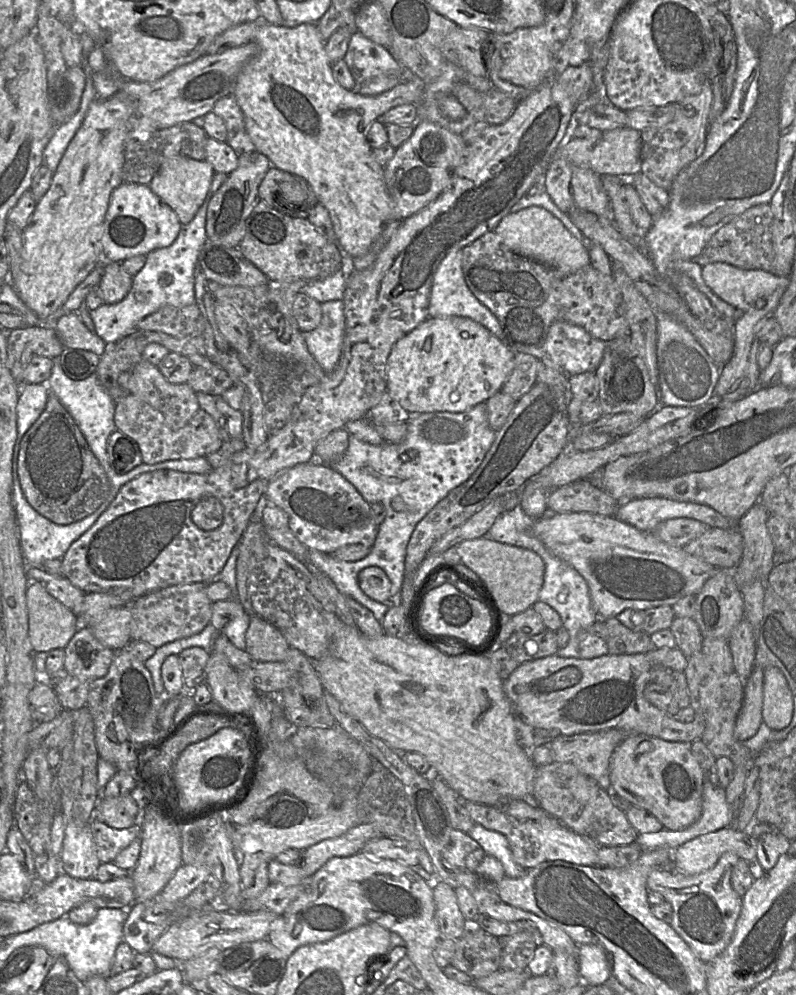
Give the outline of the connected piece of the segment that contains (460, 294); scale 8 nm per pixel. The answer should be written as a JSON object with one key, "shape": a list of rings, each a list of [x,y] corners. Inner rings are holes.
{"shape":[[[462,249],[452,250],[440,262],[433,276],[428,307],[428,316],[432,318],[459,316],[470,318],[484,326],[499,339],[502,329],[496,316],[473,295],[468,288],[462,270]]]}

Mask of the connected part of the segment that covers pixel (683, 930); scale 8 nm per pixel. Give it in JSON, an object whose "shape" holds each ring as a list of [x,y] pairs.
{"shape":[[[726,852],[713,868],[696,875],[680,873],[673,868],[654,869],[647,878],[647,888],[662,894],[673,908],[671,927],[705,963],[723,952],[735,931],[742,897],[732,888],[731,874],[738,860],[735,853]]]}

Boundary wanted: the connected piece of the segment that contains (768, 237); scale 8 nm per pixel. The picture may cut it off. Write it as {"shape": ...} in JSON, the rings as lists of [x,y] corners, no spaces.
{"shape":[[[769,204],[750,207],[745,212],[722,226],[710,239],[698,256],[698,263],[723,262],[741,269],[759,269],[773,274],[775,252],[773,248],[771,226],[773,214]]]}

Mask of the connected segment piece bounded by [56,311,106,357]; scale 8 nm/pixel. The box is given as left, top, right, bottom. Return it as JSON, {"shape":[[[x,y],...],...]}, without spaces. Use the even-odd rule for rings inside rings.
{"shape":[[[76,311],[62,314],[56,331],[64,347],[91,351],[100,357],[106,350],[106,342],[84,325]]]}

